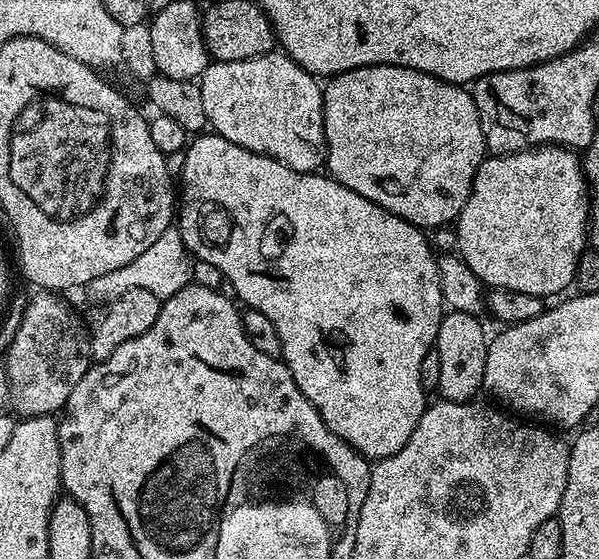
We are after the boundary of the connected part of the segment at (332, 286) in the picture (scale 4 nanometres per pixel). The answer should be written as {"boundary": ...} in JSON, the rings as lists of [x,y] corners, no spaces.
{"boundary":[[[201,133],[194,139],[197,140],[194,143],[192,140],[183,152],[185,164],[181,167],[181,175],[179,171],[179,230],[190,256],[197,261],[202,259],[207,266],[221,271],[222,277],[233,286],[232,294],[245,307],[259,309],[259,313],[264,313],[271,325],[275,325],[281,342],[281,359],[295,385],[299,385],[303,397],[307,397],[307,401],[315,405],[319,417],[323,417],[327,429],[334,431],[370,461],[399,453],[399,449],[407,445],[411,433],[415,433],[415,425],[419,425],[419,417],[427,406],[427,392],[421,383],[421,366],[423,357],[434,350],[445,301],[439,285],[437,255],[429,248],[429,239],[425,236],[428,234],[414,223],[367,201],[367,197],[347,189],[328,174],[296,171],[271,157],[251,153],[216,133]]]}

